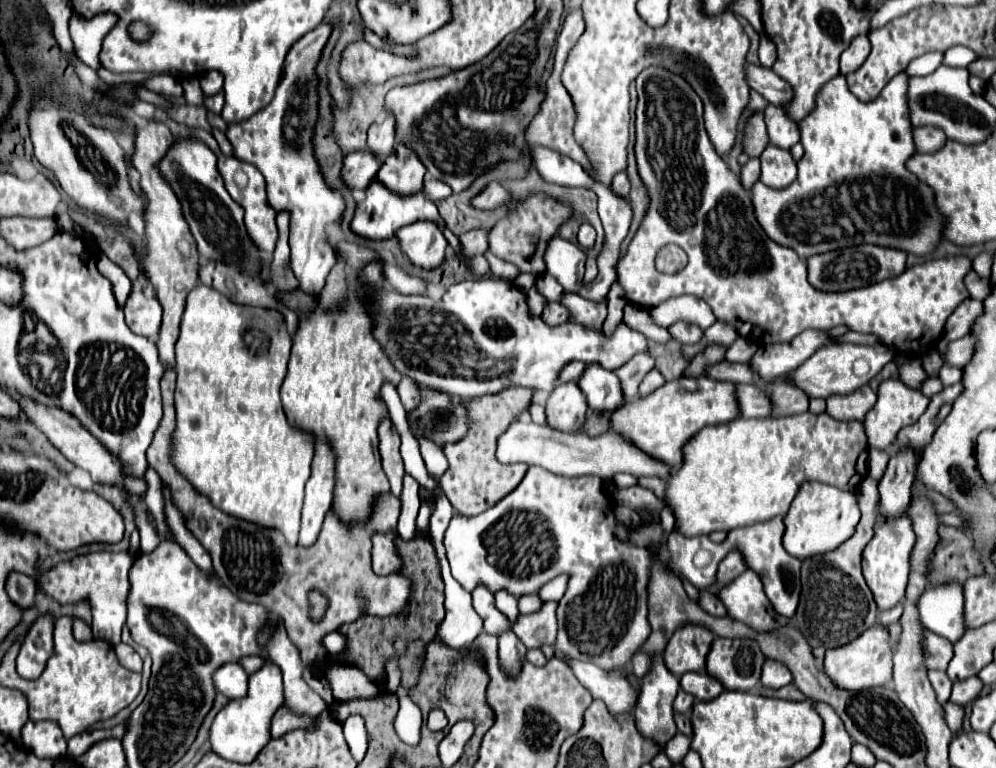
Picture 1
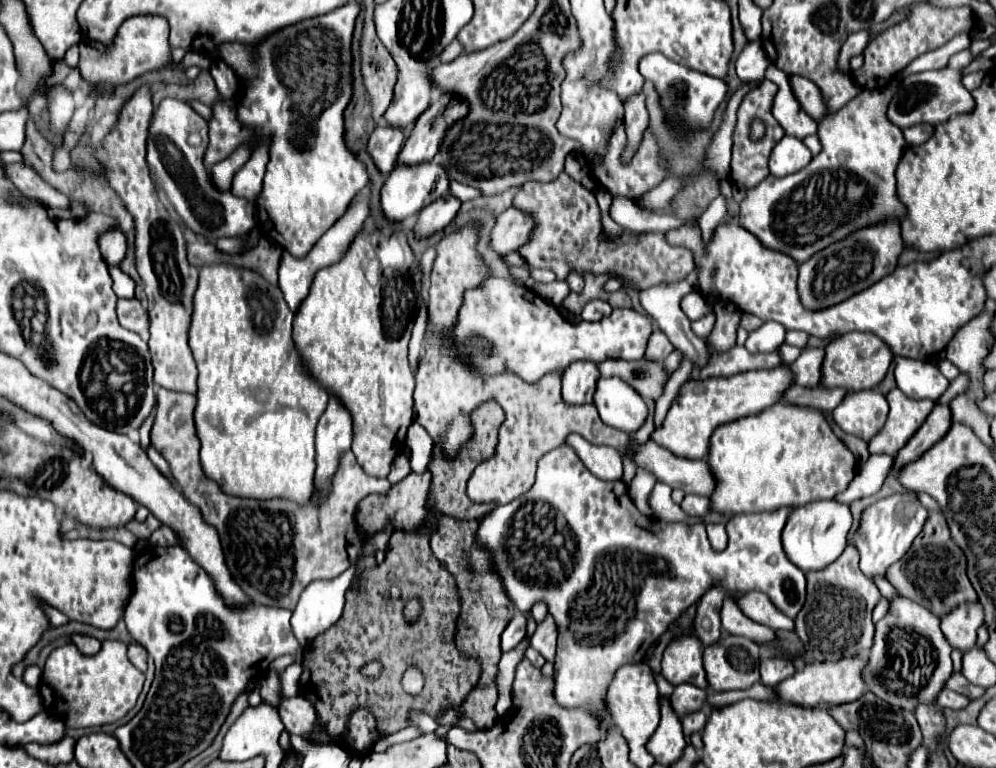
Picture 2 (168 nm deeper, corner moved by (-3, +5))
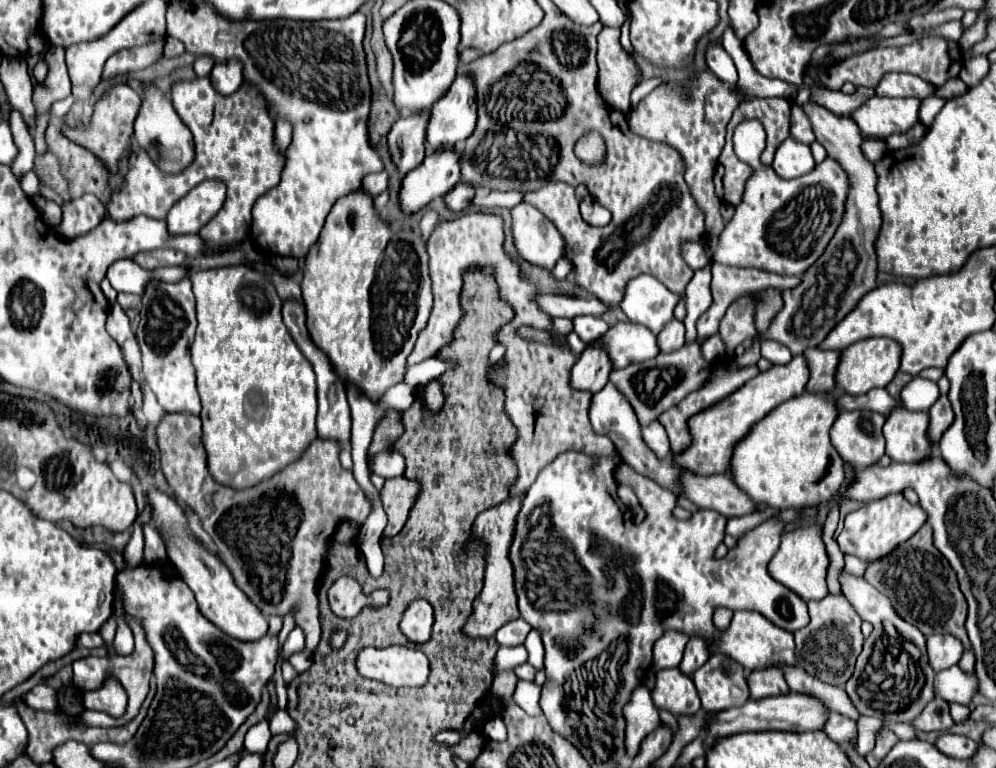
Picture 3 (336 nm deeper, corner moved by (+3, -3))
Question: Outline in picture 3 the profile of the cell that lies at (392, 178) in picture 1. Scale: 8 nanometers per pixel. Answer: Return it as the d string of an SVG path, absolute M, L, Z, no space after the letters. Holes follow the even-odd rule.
M458 75L450 89L432 107L426 143L432 151L454 147L472 135L476 127L476 101L472 83L464 75Z

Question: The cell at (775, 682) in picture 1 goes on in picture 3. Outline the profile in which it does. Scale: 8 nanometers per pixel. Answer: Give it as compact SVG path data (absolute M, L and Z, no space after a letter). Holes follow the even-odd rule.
M758 669L748 675L748 687L752 687L752 699L764 699L768 695L784 695L790 691L780 669Z

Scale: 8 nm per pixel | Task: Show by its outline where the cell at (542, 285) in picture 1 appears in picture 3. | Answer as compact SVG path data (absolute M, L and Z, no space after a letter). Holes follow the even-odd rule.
M536 295L536 305L552 315L552 317L576 317L576 315L602 315L608 305L598 303L594 297L576 299L576 297L562 297L562 295Z

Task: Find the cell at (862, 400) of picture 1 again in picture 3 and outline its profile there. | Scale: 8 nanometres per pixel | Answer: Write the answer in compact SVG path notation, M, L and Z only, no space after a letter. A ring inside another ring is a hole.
M840 411L830 429L830 437L842 461L852 463L856 469L874 465L884 455L884 437L882 437L884 419L886 417L876 411Z

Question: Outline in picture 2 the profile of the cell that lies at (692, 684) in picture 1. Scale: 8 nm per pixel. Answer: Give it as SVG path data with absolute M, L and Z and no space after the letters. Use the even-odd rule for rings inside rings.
M682 683L682 685L678 685L674 689L674 693L670 697L670 707L682 719L684 715L702 709L704 707L704 699L706 699L706 691L704 689L698 689L694 685Z

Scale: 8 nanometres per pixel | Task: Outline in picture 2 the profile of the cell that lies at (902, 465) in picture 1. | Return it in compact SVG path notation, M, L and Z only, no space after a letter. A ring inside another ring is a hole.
M936 403L934 409L932 409L932 413L928 415L928 419L924 421L924 425L898 451L894 471L902 469L910 461L916 461L924 451L928 451L934 443L938 443L938 439L942 439L942 435L946 435L946 431L950 429L950 425L952 425L952 411L950 411L950 407L942 405L942 403Z

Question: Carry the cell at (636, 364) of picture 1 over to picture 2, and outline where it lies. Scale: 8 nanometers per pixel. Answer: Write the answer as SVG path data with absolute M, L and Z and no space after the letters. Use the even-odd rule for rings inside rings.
M654 331L650 341L648 341L648 349L646 349L646 357L658 361L660 357L666 359L672 353L674 345L666 339L666 335L662 335L662 331Z

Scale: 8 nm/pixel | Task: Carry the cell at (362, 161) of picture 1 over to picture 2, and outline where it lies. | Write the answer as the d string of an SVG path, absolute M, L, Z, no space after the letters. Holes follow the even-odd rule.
M378 127L372 133L368 141L368 153L372 155L382 175L388 175L398 165L398 155L402 151L406 135L408 133L400 127Z

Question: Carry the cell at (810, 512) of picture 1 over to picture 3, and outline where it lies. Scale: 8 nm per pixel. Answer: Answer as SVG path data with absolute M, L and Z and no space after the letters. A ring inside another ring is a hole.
M800 525L794 531L788 531L782 535L782 543L774 553L768 569L776 581L790 587L796 595L808 601L808 599L822 599L828 593L826 589L828 563L830 561L826 553L826 545L822 541L822 525L808 525L808 527Z

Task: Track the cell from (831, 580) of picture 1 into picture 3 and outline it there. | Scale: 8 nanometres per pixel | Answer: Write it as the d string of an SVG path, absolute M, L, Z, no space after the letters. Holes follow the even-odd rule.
M828 593L820 601L808 601L810 623L794 633L796 641L796 663L804 667L810 675L818 679L844 687L854 671L854 663L862 651L864 635L860 631L860 615L852 607L852 603L844 597L844 593L832 595Z

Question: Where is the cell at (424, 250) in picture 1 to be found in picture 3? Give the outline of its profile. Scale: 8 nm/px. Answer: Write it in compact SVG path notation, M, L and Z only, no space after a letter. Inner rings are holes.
M458 183L458 185L444 197L444 201L446 201L446 207L448 207L450 211L462 211L462 209L466 209L466 207L470 205L470 201L472 201L474 195L476 195L476 187L468 187L466 183Z

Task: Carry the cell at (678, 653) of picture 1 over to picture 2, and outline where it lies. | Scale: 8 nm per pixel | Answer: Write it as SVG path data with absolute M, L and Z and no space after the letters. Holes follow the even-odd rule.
M680 637L672 641L662 657L662 677L672 683L694 683L696 687L708 687L702 667L702 643L694 637Z

